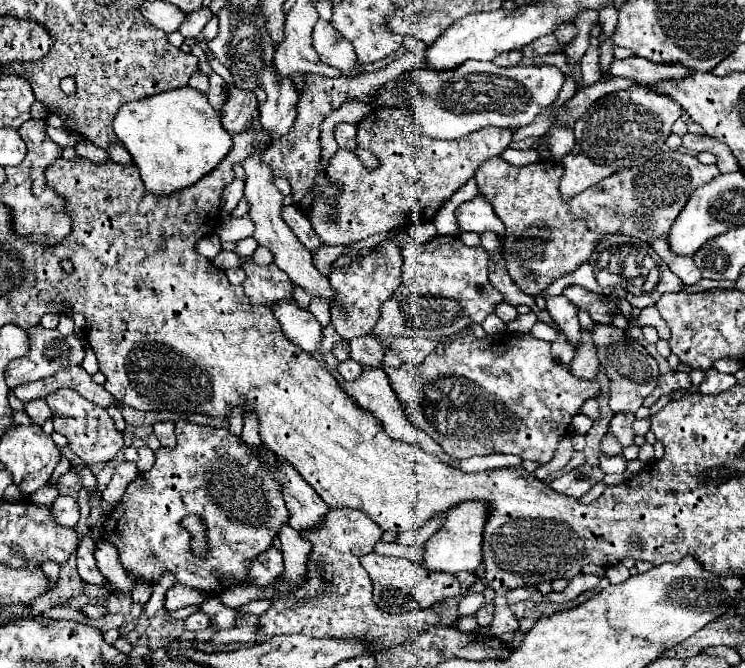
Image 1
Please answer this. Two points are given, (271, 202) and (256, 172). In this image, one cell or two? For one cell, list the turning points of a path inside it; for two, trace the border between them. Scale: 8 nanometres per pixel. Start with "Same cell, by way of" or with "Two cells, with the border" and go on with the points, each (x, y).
Same cell, by way of (262, 186)

